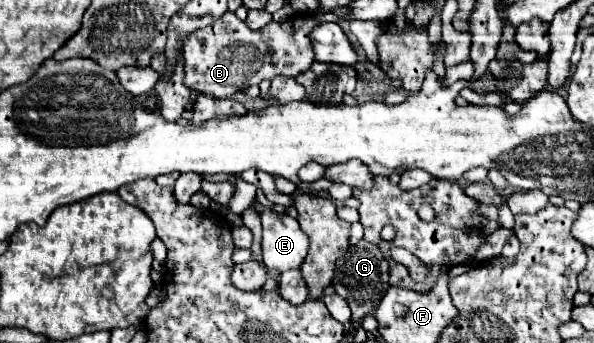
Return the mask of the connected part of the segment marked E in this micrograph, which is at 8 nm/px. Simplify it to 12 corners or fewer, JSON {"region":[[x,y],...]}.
{"region":[[258,202],[270,270],[300,268],[308,236],[298,220]]}

